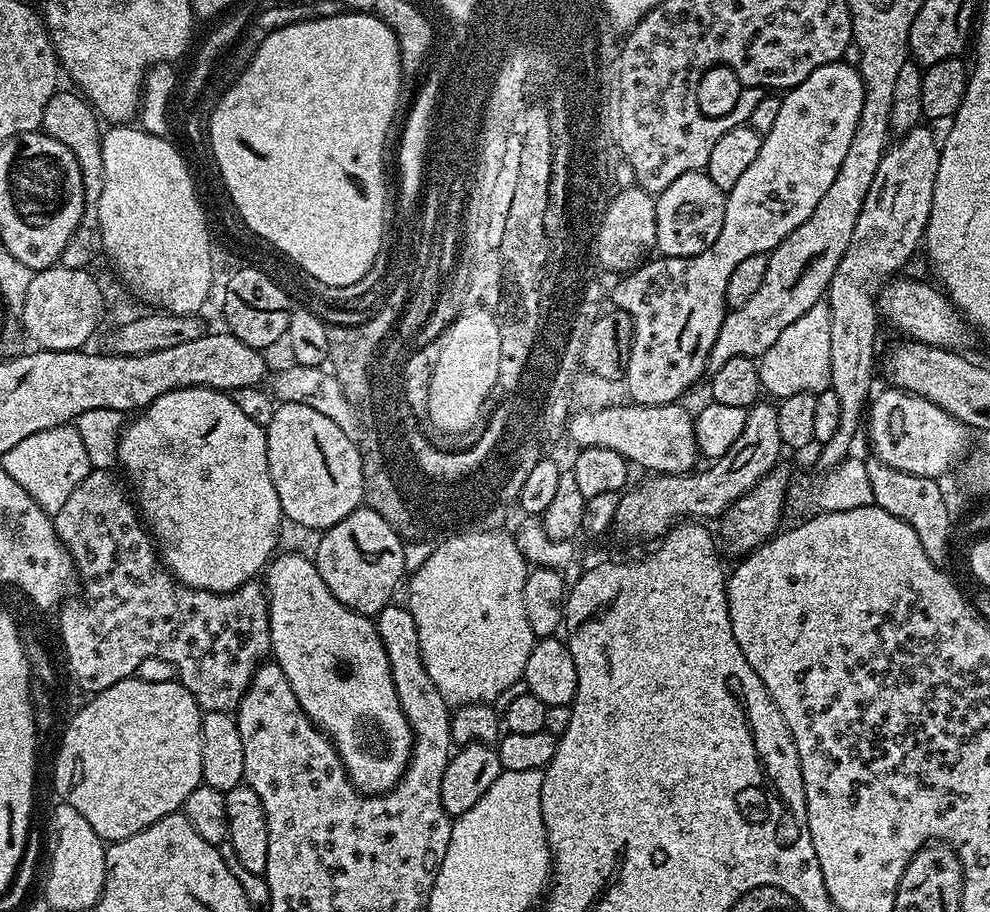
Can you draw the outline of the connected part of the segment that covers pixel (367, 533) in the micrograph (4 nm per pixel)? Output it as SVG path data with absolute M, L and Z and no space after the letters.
M361 506L353 510L342 522L327 529L324 536L316 544L316 556L314 563L318 574L322 574L322 582L330 586L330 594L338 598L352 612L360 612L363 616L372 618L379 614L382 609L393 603L396 587L404 576L404 550L406 544L400 540L396 530L386 522L374 509Z

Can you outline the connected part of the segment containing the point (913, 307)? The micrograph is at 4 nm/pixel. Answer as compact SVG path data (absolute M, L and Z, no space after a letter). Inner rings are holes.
M900 278L889 279L878 293L879 315L883 319L885 316L901 332L901 337L939 348L963 349L963 344L968 340L970 325L947 295L932 282L923 284L920 280L896 279Z

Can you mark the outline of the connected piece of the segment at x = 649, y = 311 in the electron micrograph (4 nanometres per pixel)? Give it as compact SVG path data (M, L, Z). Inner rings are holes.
M843 59L818 66L810 78L787 89L780 104L774 126L762 136L758 158L750 162L742 178L738 178L726 193L722 230L718 230L718 238L714 238L712 245L697 256L661 255L660 260L649 259L617 279L620 281L612 292L612 300L616 303L613 305L627 312L632 319L632 349L628 355L628 367L624 369L624 382L628 384L633 404L675 404L691 384L699 382L704 368L709 367L708 356L729 307L728 283L730 274L734 274L734 266L738 266L742 258L750 258L750 254L767 253L777 248L790 233L802 226L802 222L806 222L806 218L810 218L810 214L814 214L814 206L822 202L826 190L830 190L834 177L838 175L842 158L846 158L846 150L850 150L850 138L854 138L854 130L862 114L864 87L860 69L845 64Z

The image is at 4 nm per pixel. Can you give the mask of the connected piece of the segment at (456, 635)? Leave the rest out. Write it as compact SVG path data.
M487 530L483 535L468 536L466 533L458 533L454 536L441 539L437 548L424 560L424 565L412 576L412 589L408 592L406 607L418 626L418 646L422 650L422 662L426 666L426 674L434 678L434 686L438 686L438 694L448 701L449 705L461 704L486 704L496 702L507 688L515 689L521 683L526 658L530 658L530 650L534 643L532 627L528 621L528 615L522 602L522 590L524 589L524 577L526 575L526 561L522 550L518 550L515 535L508 536L504 530Z

